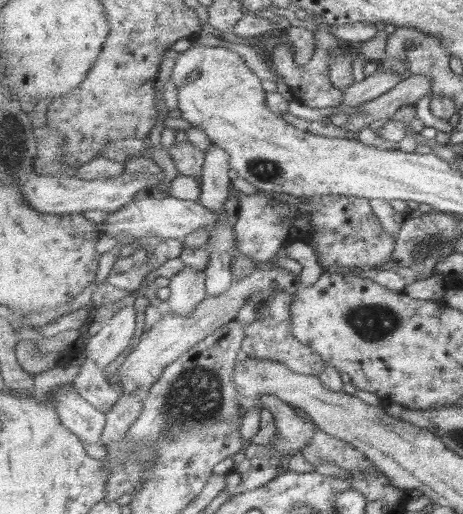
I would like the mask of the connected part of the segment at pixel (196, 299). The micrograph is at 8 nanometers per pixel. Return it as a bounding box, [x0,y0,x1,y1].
[167,265,208,317]

